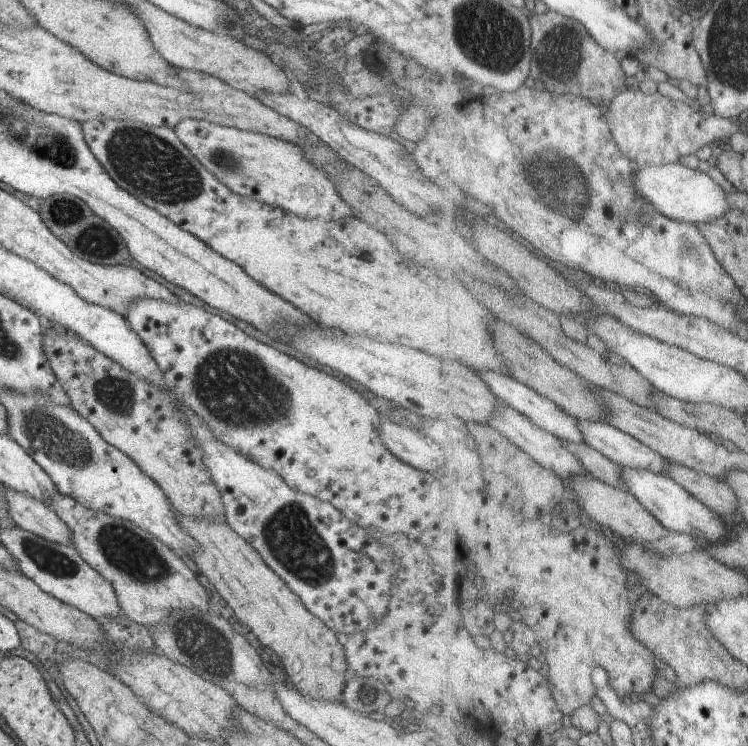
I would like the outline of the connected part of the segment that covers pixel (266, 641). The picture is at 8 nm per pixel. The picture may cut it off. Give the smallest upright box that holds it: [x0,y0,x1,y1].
[177,514,349,705]

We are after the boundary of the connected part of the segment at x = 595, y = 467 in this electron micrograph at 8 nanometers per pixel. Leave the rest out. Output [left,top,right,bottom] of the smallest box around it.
[565,442,629,489]

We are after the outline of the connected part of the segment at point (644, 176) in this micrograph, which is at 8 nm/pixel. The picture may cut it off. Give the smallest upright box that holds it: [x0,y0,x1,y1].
[636,164,730,224]

